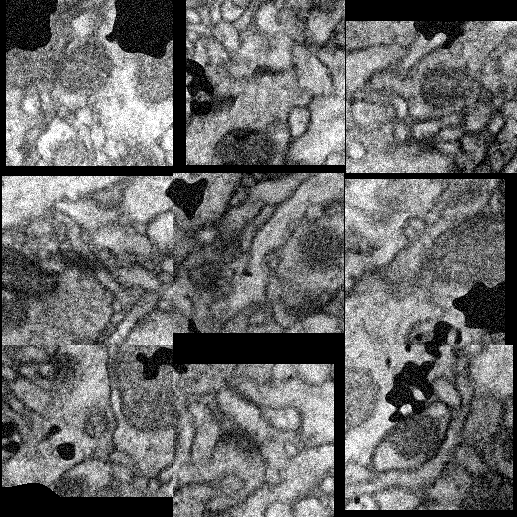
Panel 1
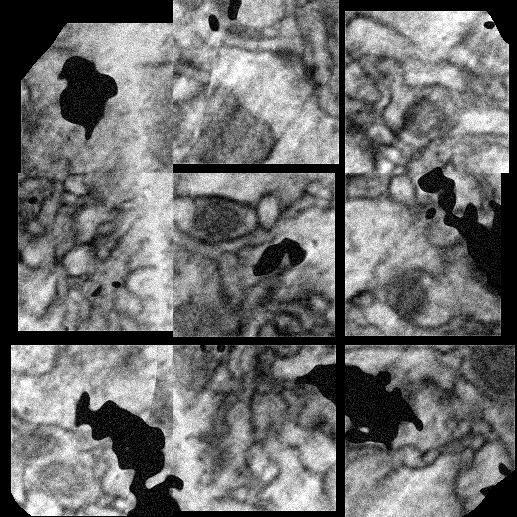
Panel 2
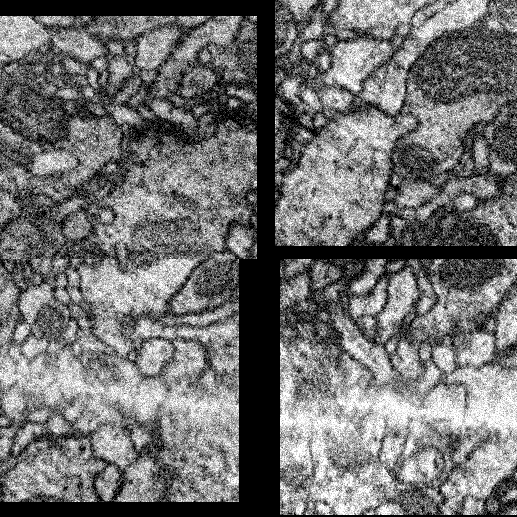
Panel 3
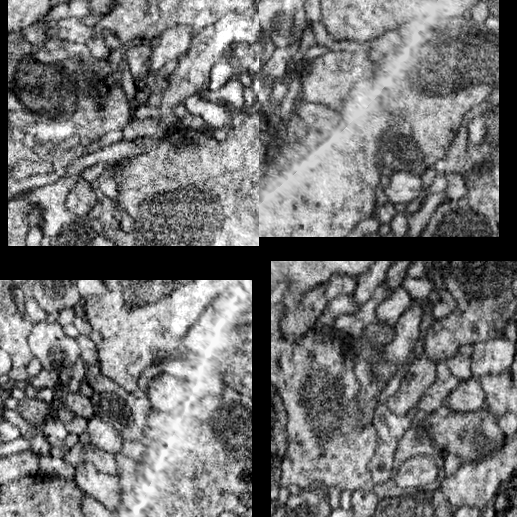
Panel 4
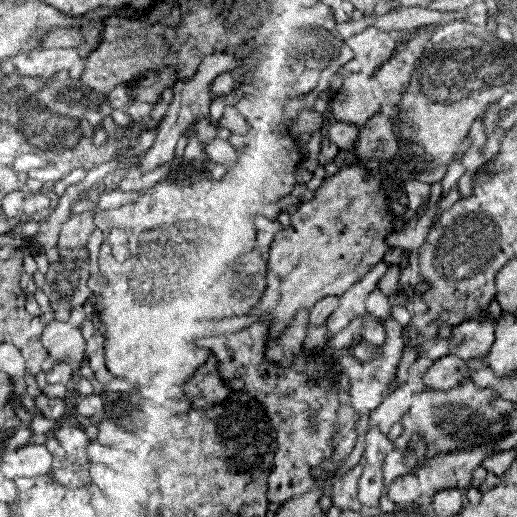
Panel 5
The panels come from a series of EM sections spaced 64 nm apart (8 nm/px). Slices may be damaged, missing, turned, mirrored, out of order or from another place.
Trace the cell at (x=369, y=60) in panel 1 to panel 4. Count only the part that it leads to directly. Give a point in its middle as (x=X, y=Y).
(x=175, y=41)

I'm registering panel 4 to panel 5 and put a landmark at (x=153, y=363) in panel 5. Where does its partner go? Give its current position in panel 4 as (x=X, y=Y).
(x=136, y=364)

